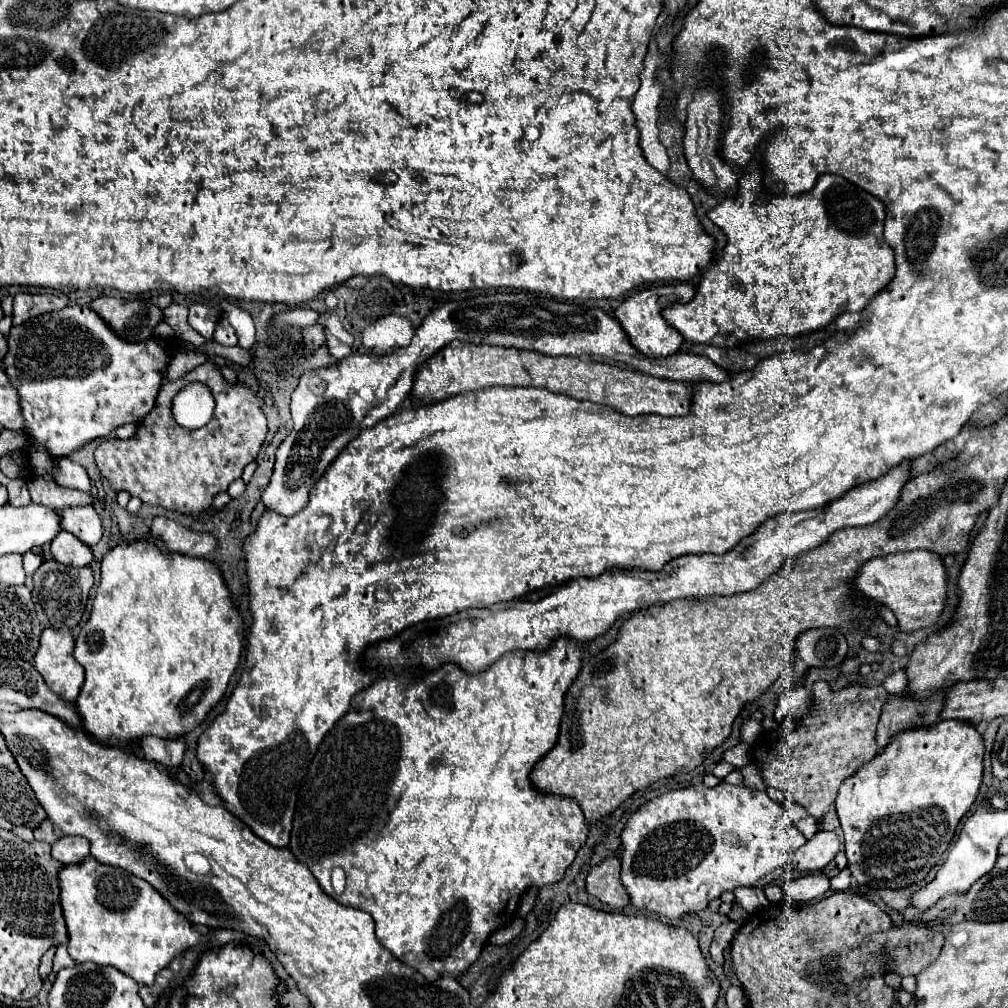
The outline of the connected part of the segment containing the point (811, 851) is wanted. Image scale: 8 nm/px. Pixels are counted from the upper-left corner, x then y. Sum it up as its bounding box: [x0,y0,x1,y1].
[794,830,840,872]

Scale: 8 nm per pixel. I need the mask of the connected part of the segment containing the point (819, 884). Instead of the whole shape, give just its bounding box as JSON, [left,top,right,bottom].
[781,872,830,902]

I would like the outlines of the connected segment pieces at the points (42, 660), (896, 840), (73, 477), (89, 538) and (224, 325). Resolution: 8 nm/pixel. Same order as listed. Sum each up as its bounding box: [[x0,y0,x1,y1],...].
[[32,628,84,702],[836,720,984,890],[54,458,90,492],[58,506,102,546],[214,318,238,346]]

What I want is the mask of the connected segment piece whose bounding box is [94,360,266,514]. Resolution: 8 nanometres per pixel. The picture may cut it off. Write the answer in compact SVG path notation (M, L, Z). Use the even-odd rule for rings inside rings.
M206 360L184 378L162 384L154 410L144 418L144 430L138 430L138 434L128 440L104 440L96 448L94 458L102 478L106 476L112 490L128 490L130 496L138 496L146 504L192 514L208 508L214 494L228 490L228 486L242 476L244 466L258 456L264 438L266 416L252 388L240 380L234 384L228 382L216 362ZM192 382L208 386L216 400L212 420L198 430L178 426L172 416L174 396Z

